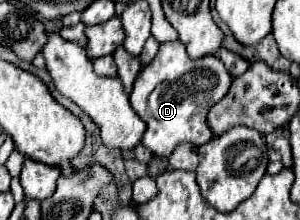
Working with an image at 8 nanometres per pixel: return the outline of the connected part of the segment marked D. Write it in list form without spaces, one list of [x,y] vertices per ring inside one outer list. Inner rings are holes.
[[[181,42],[161,44],[157,58],[141,70],[141,76],[133,84],[131,106],[147,124],[147,132],[141,140],[155,156],[169,158],[179,144],[203,146],[213,138],[207,124],[209,106],[221,102],[231,86],[231,74],[225,70],[217,56],[203,56],[191,60]]]

